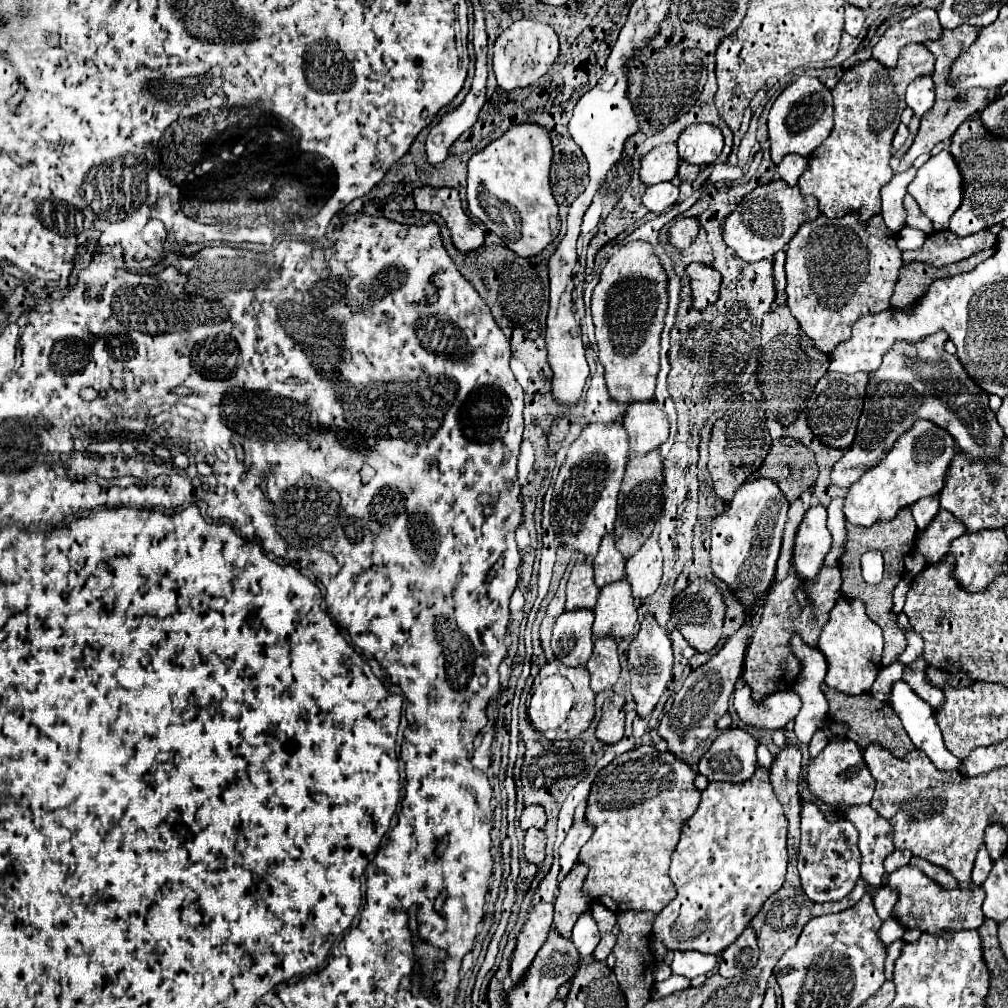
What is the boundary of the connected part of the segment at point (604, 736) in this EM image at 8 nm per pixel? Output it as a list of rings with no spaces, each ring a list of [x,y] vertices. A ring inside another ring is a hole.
[[[613,695],[603,703],[603,717],[597,725],[597,739],[605,745],[617,743],[623,737],[625,731],[625,711],[623,711],[625,699],[621,695]]]

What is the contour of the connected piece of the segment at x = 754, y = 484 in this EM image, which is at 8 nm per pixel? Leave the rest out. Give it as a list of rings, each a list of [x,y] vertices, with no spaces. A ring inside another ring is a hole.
[[[751,479],[735,491],[735,499],[725,505],[723,515],[711,527],[711,569],[723,579],[739,601],[753,607],[773,583],[781,537],[787,523],[789,501],[773,479]]]

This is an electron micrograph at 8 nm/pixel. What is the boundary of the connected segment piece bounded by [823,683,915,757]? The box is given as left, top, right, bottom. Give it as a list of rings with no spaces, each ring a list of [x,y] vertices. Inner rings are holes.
[[[823,683],[823,695],[829,701],[829,719],[833,723],[845,725],[847,727],[845,739],[855,741],[861,747],[861,751],[865,751],[867,743],[879,743],[881,747],[889,749],[895,757],[905,757],[905,753],[915,749],[909,735],[903,731],[901,719],[895,715],[895,711],[891,711],[891,705],[887,701],[879,701],[871,693],[863,693],[857,697],[843,695],[841,691],[831,691],[831,687],[827,687],[825,683]]]

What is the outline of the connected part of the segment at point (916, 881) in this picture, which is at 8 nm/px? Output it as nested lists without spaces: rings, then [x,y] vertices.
[[[905,865],[887,877],[887,885],[899,891],[899,901],[893,909],[893,917],[907,927],[919,927],[925,933],[939,933],[943,929],[959,931],[959,929],[977,929],[979,925],[983,925],[985,919],[981,911],[983,887],[975,883],[969,883],[967,889],[961,887],[945,889],[939,887],[939,883],[935,883],[927,875],[923,875],[923,871]]]

